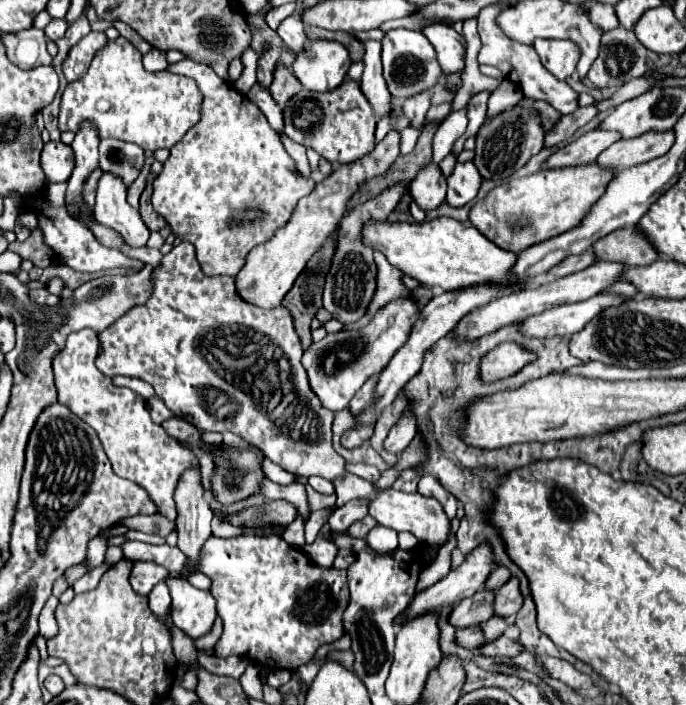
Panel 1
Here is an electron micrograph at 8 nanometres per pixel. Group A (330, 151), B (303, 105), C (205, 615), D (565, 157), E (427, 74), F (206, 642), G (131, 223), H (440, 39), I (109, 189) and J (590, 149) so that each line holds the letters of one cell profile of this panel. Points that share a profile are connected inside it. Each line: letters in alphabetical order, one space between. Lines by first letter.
A B
C
D J
E
F
G I
H

